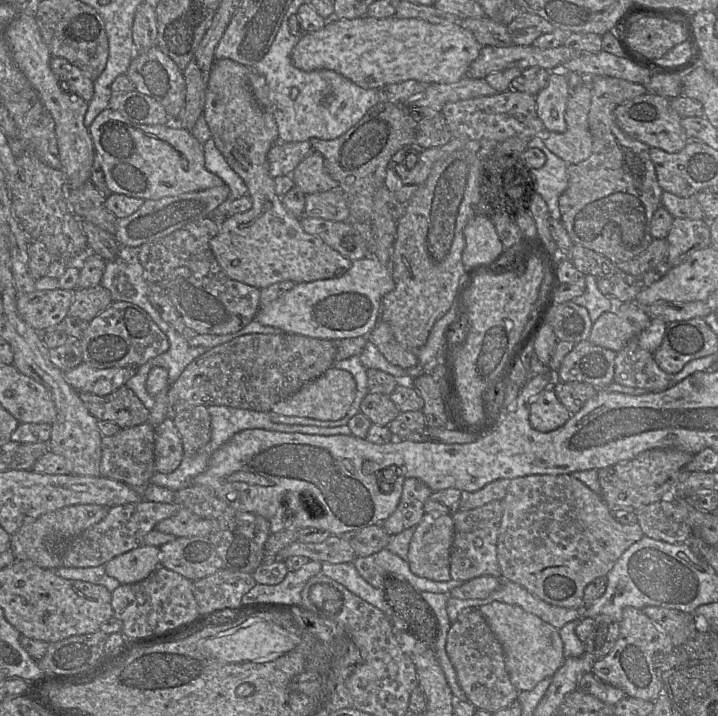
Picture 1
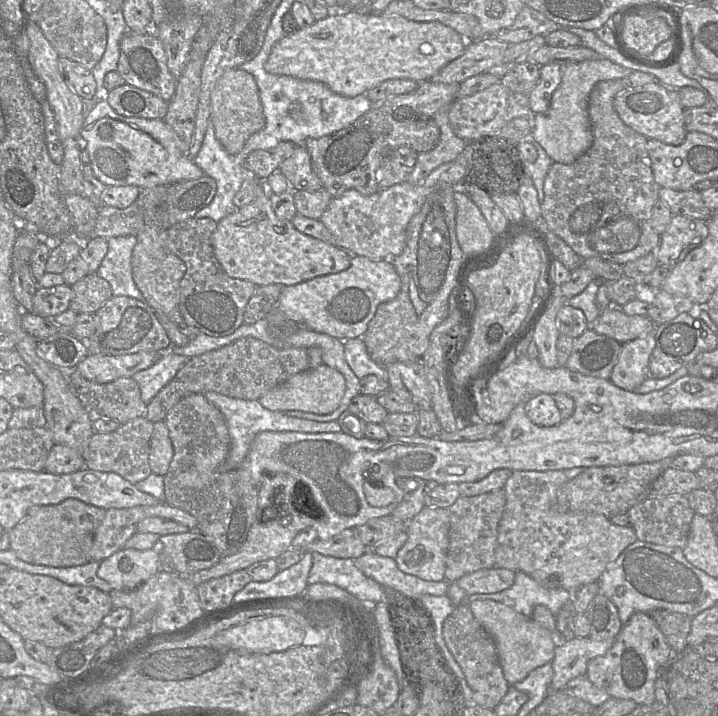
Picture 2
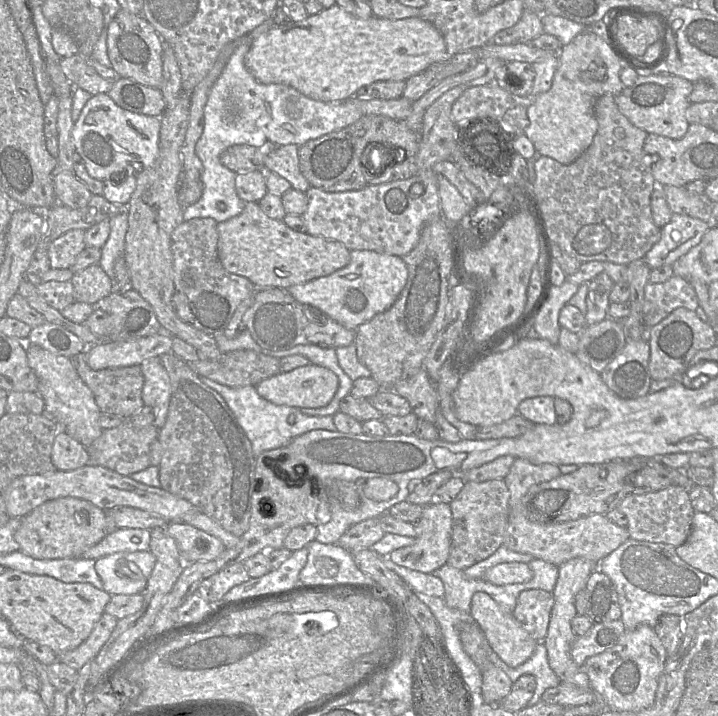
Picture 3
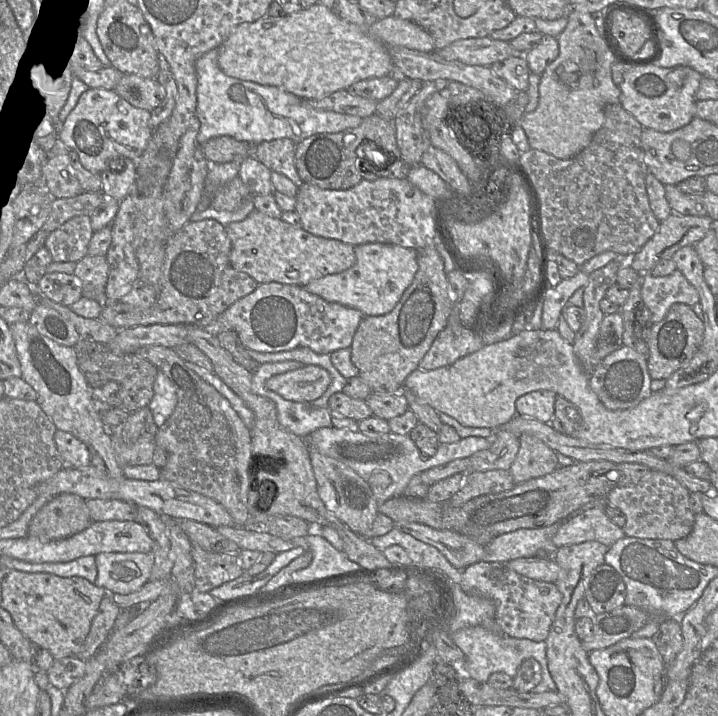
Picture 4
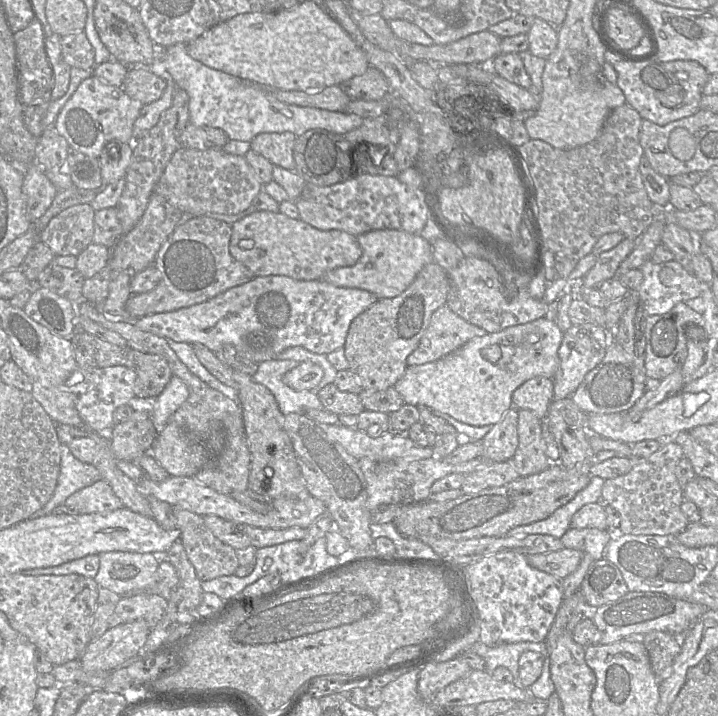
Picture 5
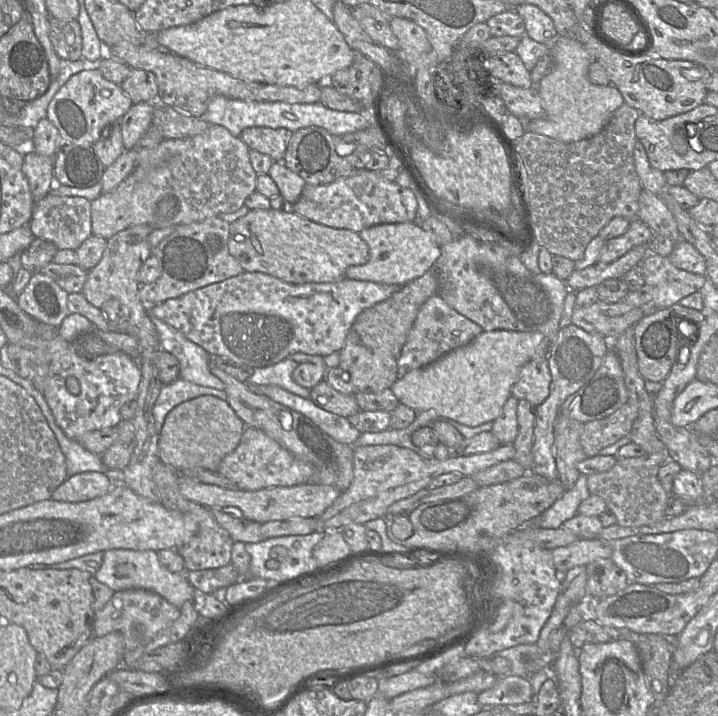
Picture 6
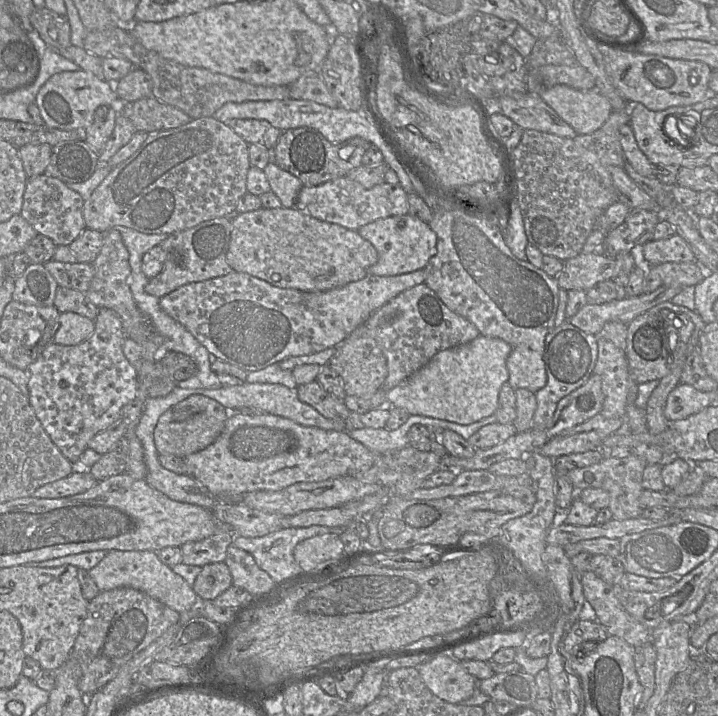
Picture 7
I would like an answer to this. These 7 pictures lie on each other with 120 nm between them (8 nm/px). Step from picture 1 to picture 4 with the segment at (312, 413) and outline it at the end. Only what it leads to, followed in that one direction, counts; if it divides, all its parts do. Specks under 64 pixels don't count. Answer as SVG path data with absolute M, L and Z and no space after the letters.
M304 365L272 376L266 387L286 400L311 402L321 397L331 383L330 374L322 367Z

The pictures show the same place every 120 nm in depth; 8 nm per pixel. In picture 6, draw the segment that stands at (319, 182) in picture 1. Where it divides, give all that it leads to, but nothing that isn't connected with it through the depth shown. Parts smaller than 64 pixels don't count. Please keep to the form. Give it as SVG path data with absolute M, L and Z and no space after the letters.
M249 127L241 132L241 139L249 149L266 154L273 161L283 162L292 132L285 128Z

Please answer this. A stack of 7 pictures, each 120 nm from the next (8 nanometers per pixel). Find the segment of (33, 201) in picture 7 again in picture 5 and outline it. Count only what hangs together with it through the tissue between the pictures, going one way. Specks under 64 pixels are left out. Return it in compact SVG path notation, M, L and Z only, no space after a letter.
M90 203L70 206L49 221L48 225L40 232L39 240L49 246L55 255L77 257L93 243L94 213Z

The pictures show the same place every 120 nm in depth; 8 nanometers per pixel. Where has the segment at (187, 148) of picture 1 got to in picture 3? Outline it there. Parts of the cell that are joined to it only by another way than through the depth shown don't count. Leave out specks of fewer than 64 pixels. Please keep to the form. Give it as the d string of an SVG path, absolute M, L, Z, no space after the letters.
M100 93L85 104L74 123L72 138L91 177L105 181L117 175L113 181L122 183L129 175L138 177L155 163L159 156L160 130L160 118L123 109L108 94Z

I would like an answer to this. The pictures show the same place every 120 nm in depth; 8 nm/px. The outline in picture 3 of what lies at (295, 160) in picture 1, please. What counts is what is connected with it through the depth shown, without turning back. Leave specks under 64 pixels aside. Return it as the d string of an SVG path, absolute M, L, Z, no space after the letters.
M266 142L259 147L233 145L220 155L220 161L225 167L237 174L255 170L265 171L265 159L277 147L272 142Z

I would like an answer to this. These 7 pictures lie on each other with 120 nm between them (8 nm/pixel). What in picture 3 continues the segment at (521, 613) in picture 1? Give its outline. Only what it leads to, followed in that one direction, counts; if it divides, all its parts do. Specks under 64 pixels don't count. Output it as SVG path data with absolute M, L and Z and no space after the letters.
M476 592L472 596L470 613L491 648L508 666L515 668L532 656L538 641L488 594Z

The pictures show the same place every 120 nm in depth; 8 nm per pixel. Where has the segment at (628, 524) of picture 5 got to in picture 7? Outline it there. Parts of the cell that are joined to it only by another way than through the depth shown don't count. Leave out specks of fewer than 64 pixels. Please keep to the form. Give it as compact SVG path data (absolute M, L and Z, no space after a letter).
M633 454L624 458L605 456L600 463L568 470L566 474L575 489L600 488L608 492L610 496L609 509L612 512L613 519L627 520L641 517L644 510L639 499L644 490L642 477L647 465L644 459Z

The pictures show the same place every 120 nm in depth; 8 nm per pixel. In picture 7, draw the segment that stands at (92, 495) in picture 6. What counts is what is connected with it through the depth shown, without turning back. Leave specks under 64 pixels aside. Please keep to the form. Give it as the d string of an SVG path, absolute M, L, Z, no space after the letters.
M89 471L73 472L65 478L39 487L32 495L46 499L73 496L89 490L98 482Z

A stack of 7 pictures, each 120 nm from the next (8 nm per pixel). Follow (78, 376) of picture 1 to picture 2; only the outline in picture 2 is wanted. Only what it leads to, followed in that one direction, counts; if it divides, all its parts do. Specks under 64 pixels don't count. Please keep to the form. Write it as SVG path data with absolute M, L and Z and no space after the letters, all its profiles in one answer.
M139 351L122 356L88 354L73 369L96 383L108 383L121 377L132 377L152 366L161 357L160 352Z

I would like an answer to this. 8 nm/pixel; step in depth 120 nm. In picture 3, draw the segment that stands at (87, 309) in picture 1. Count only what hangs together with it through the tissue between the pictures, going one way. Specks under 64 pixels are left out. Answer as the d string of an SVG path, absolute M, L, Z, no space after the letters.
M94 264L74 274L71 282L76 302L100 306L113 292L113 281L99 264Z

